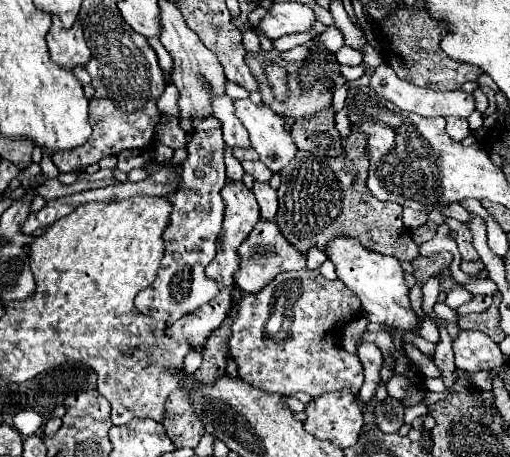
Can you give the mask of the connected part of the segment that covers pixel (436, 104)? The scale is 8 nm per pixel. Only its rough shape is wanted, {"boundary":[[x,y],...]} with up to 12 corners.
{"boundary":[[385,63],[369,87],[421,117],[469,117],[473,95],[401,81]]}

